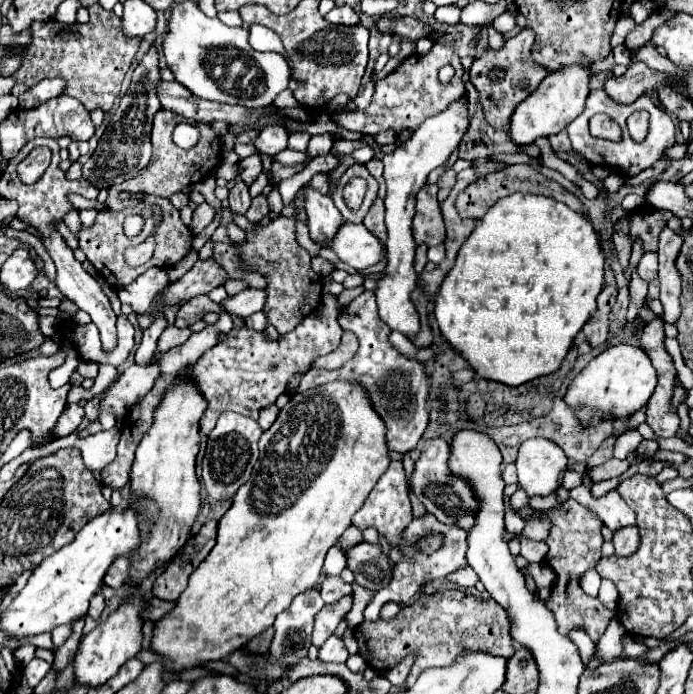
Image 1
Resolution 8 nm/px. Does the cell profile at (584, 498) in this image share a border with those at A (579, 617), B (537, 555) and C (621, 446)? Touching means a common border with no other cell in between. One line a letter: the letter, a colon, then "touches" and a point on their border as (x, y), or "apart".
A: touches (589, 509)
B: apart
C: apart

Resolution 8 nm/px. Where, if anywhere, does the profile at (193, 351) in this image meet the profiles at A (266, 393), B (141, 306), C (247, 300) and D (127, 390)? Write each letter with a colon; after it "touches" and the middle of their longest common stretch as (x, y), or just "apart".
A: touches (204, 353)
B: apart
C: touches (229, 312)
D: touches (157, 365)

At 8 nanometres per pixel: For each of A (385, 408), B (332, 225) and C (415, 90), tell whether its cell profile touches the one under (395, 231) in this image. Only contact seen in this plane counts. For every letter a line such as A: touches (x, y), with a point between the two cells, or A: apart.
A: touches (378, 313)
B: apart
C: touches (439, 112)

